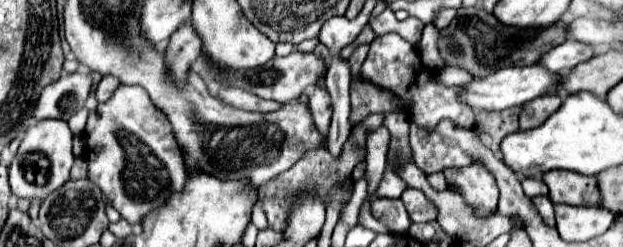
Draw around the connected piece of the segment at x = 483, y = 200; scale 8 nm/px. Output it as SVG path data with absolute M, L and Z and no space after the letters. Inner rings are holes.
M465 166L457 170L445 170L449 186L455 186L467 206L475 210L479 218L485 218L497 212L499 190L493 182L493 176L485 166Z

